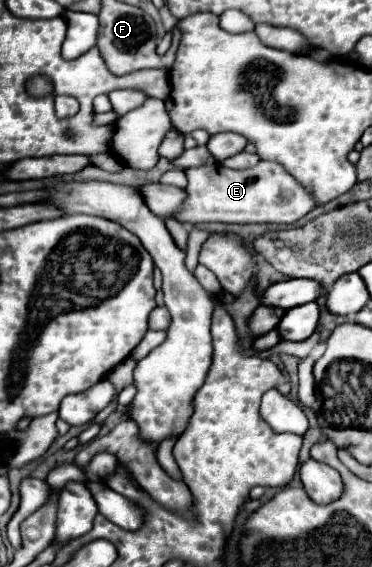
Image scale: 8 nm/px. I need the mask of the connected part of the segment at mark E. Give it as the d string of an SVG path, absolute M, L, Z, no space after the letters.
M258 162L252 168L246 170L232 170L222 164L210 164L210 166L196 166L184 170L188 176L188 198L186 206L176 218L180 222L188 224L200 224L200 222L230 222L230 224L292 224L300 220L304 214L314 210L314 200L282 166L276 162Z

